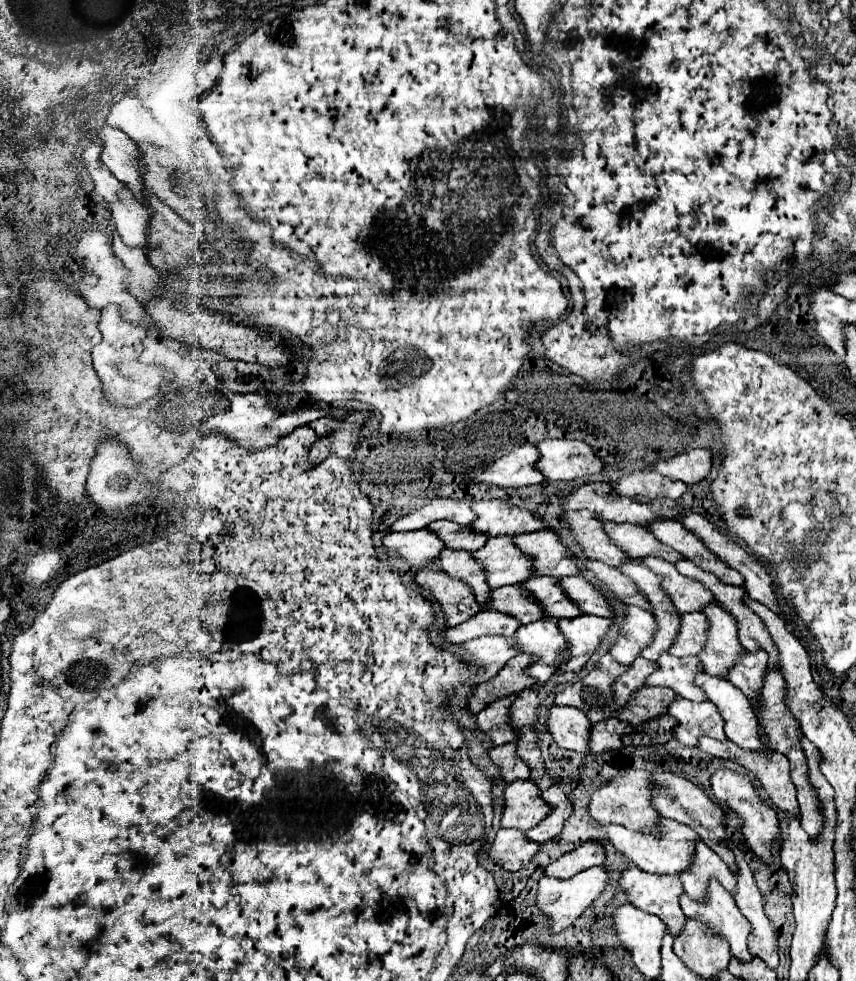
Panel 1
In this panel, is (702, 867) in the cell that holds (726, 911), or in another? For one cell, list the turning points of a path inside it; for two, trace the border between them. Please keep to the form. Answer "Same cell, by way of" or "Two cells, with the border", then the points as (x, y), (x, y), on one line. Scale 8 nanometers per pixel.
Two cells, with the border (684, 891), (689, 895), (690, 899), (701, 901), (705, 897), (708, 881), (711, 878), (715, 877), (727, 889), (727, 892), (730, 892), (733, 895)

